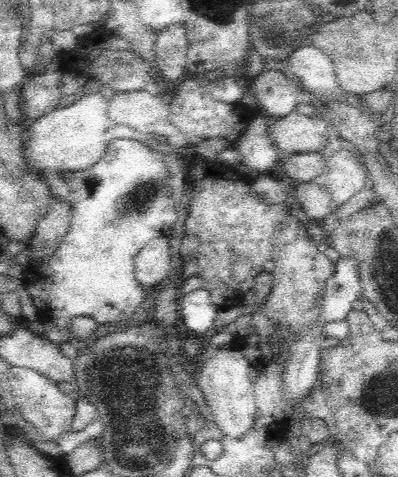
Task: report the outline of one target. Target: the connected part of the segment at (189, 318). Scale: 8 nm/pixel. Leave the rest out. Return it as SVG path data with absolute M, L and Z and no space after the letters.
M207 289L194 290L179 299L179 314L186 328L199 335L212 333L219 310Z

